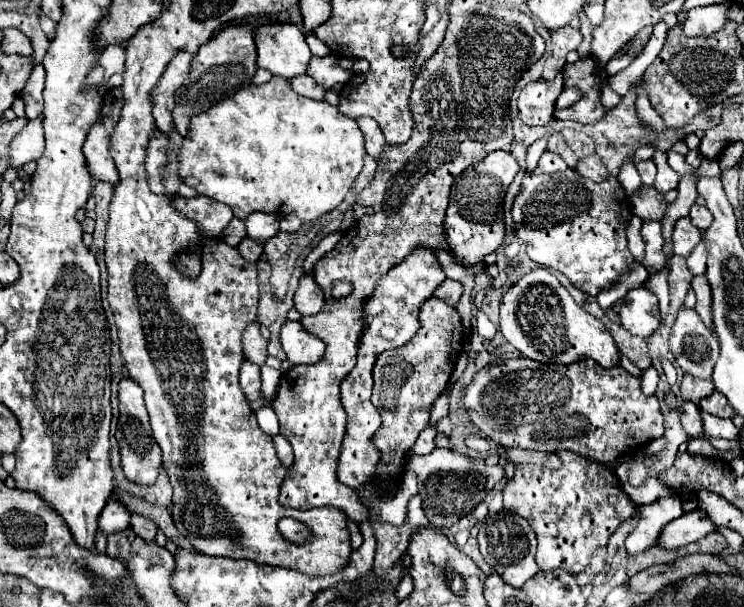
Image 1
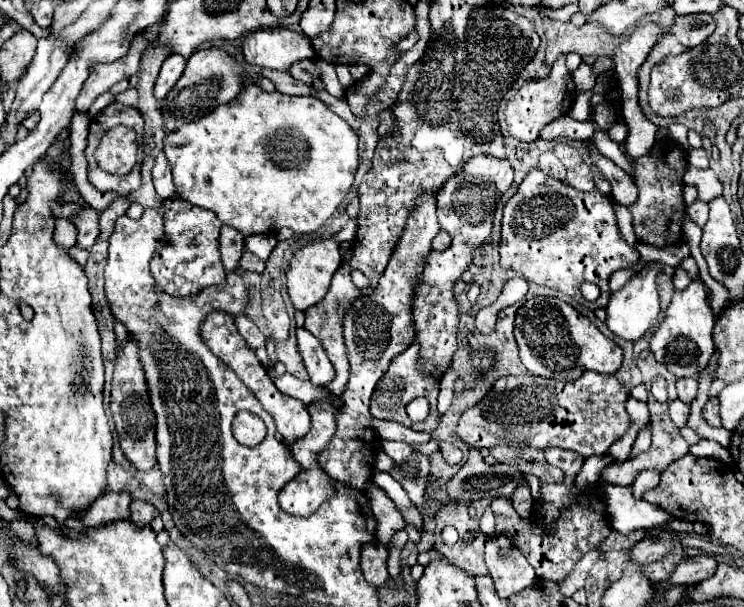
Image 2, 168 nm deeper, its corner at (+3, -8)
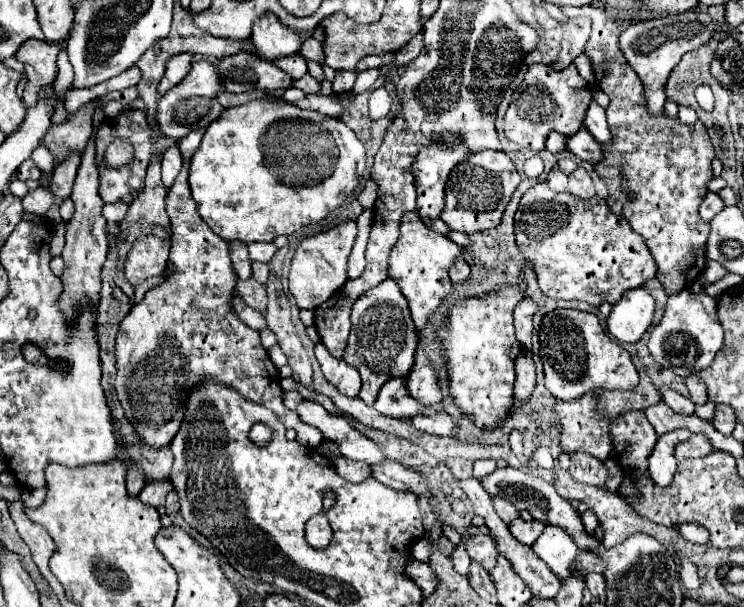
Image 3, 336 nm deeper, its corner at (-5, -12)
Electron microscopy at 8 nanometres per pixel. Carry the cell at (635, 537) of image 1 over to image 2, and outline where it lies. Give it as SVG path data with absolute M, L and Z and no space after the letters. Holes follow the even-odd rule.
M608 484L604 488L604 498L606 498L606 514L610 516L612 528L622 534L630 534L638 528L650 530L670 520L668 512L664 512L662 508L656 508L644 500L634 498L632 486Z

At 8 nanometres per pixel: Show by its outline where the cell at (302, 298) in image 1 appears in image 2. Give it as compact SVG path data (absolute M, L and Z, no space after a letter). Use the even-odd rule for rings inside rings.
M348 220L348 224L338 234L334 234L332 238L328 238L328 240L320 239L318 242L300 246L294 252L294 258L290 260L288 270L286 270L286 280L288 280L286 286L288 286L288 296L290 296L290 300L292 300L296 310L308 310L310 306L318 304L326 296L326 292L330 288L332 274L342 264L340 244L344 240L354 240L356 238L356 228L358 228L356 220Z

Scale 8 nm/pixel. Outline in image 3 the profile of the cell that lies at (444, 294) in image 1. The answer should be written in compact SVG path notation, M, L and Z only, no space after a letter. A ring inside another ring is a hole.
M456 260L450 268L450 280L452 284L464 284L470 276L470 266L464 260Z

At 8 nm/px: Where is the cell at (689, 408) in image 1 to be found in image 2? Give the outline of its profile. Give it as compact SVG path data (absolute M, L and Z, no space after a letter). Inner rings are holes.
M672 400L670 404L670 418L672 422L680 428L680 426L686 426L686 420L688 420L688 404L684 404L682 400Z

